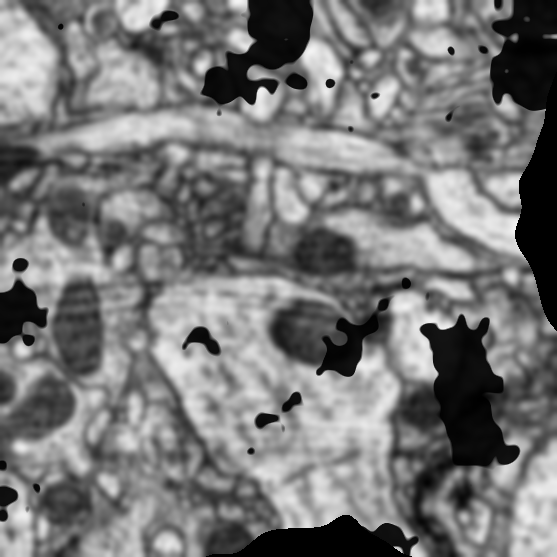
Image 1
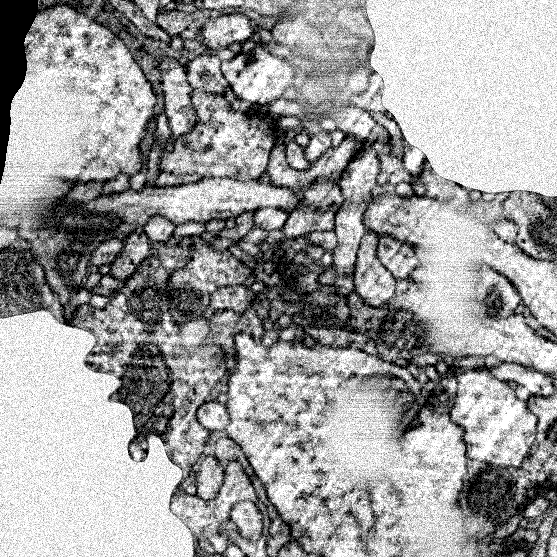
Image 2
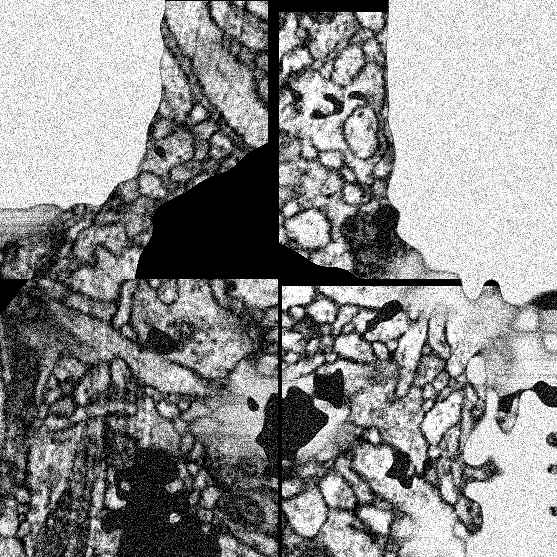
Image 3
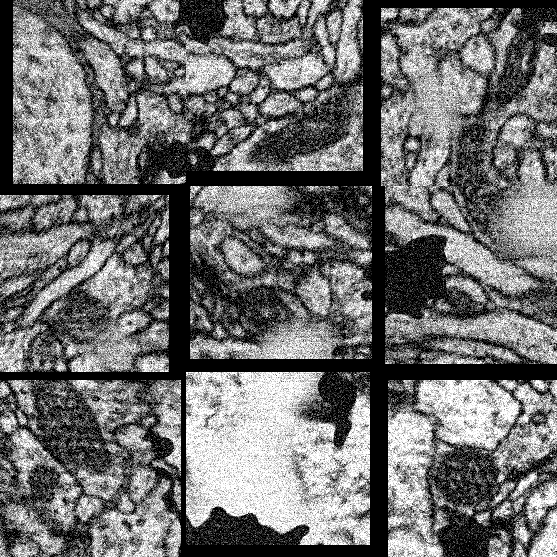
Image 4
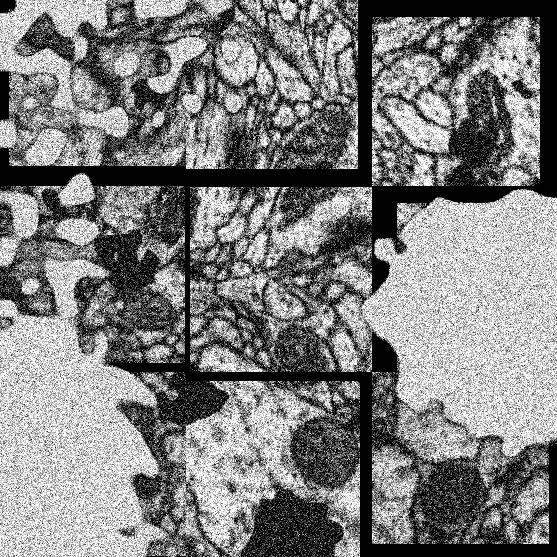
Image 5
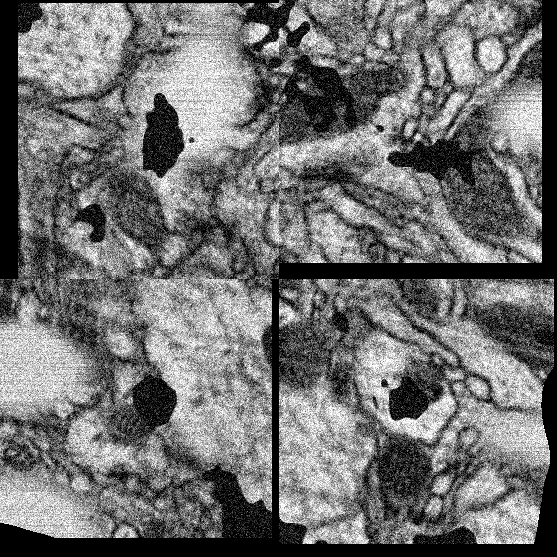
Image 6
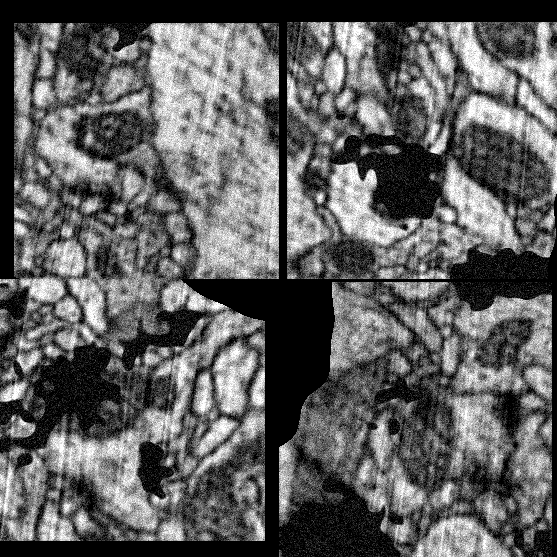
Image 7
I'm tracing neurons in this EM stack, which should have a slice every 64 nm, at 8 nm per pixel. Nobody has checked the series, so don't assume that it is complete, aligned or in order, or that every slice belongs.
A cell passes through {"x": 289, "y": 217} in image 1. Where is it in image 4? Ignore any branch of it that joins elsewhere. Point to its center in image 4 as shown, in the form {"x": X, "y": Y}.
{"x": 314, "y": 290}

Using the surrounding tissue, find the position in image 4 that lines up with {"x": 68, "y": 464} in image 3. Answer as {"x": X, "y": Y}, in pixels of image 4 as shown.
{"x": 19, "y": 355}

